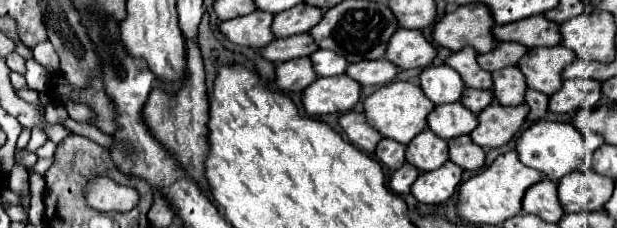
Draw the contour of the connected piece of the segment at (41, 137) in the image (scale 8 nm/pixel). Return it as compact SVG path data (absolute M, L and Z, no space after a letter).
M35 126L35 128L33 128L33 134L31 134L31 140L29 140L29 144L27 144L27 148L25 148L25 150L35 152L39 146L43 146L43 144L45 144L45 140L47 140L47 132L45 132L45 128Z

